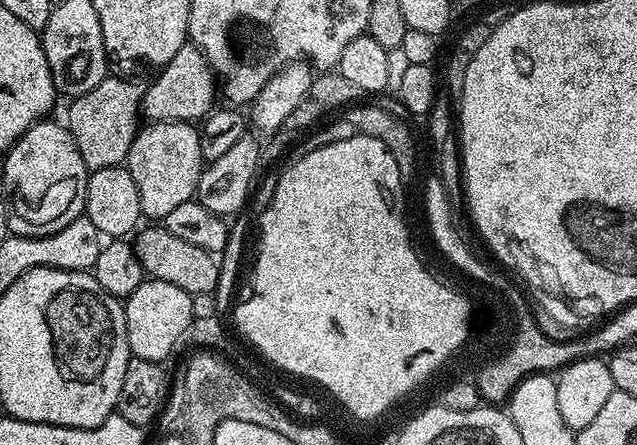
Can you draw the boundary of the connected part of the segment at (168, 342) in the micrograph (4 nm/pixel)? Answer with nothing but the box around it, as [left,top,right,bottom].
[123,279,193,363]

